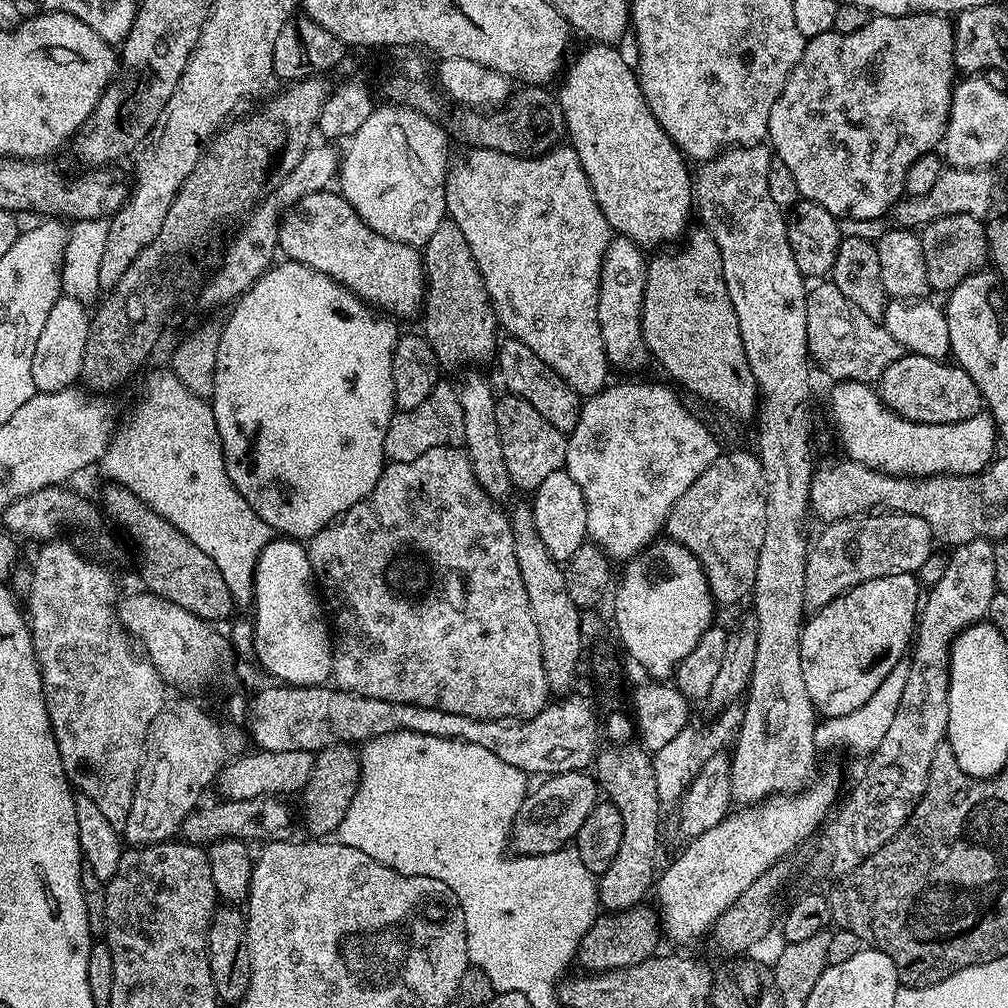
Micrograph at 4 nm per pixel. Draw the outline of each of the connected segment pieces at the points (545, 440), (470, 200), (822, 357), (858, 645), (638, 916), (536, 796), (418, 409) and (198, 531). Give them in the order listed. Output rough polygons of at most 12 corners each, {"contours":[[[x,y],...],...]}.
{"contours":[[[496,401],[502,458],[535,493],[561,471],[567,435],[530,402]],[[570,146],[468,148],[447,215],[497,325],[609,383],[610,229]],[[838,286],[807,293],[809,357],[875,385],[902,349]],[[913,573],[867,580],[800,630],[821,717],[849,715],[905,659]],[[645,906],[597,915],[576,948],[589,973],[641,964],[662,940]],[[587,771],[558,772],[524,797],[511,847],[571,845],[598,803]],[[434,386],[426,402],[397,411],[384,455],[414,462],[463,439],[459,391]],[[150,373],[98,468],[253,603],[270,525],[212,405]]]}

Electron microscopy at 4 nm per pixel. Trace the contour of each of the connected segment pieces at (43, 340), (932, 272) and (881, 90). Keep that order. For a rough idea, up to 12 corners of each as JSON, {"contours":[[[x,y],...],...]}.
{"contours":[[[63,294],[30,366],[37,392],[81,379],[90,312]],[[950,214],[919,229],[933,293],[989,263],[985,225]],[[938,12],[805,43],[767,143],[803,199],[876,220],[941,147]]]}

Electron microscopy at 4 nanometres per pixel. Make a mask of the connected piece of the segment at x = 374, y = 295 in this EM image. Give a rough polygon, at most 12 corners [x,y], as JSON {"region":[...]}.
{"region":[[339,191],[280,217],[278,248],[381,313],[423,305],[421,253]]}

